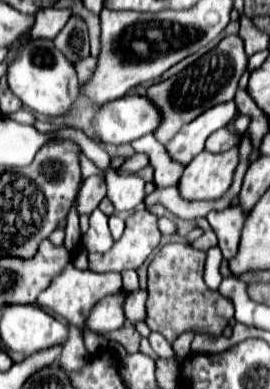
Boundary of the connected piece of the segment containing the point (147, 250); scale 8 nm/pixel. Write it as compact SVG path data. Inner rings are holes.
M147 209L127 217L125 233L109 249L101 263L95 263L95 271L125 271L137 269L159 245L161 233L157 229L157 217Z

